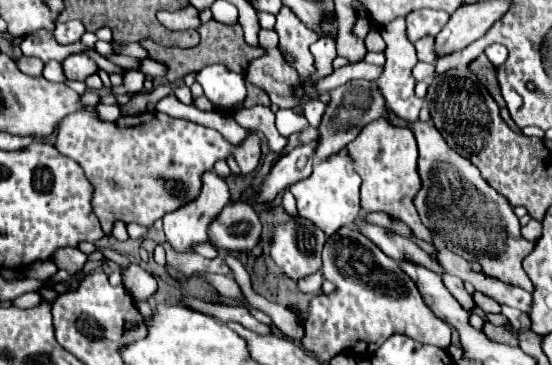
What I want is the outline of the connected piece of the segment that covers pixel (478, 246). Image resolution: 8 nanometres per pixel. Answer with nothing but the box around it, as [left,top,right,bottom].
[410,121,534,293]

